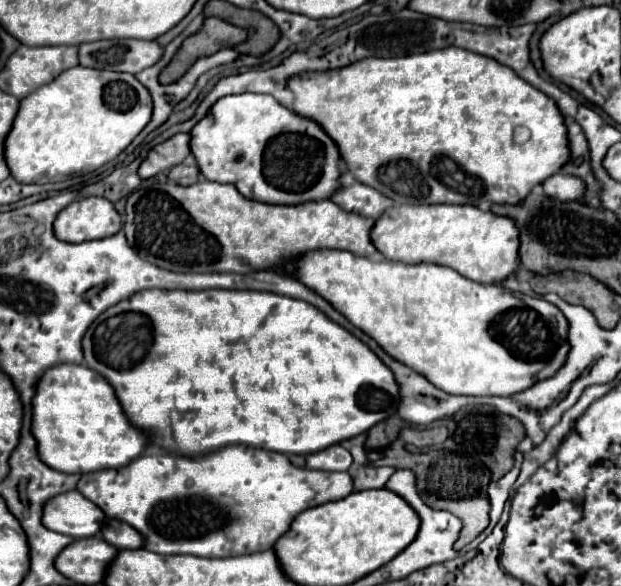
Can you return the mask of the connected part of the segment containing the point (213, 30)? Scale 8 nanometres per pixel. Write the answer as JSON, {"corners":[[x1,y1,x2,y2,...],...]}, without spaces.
{"corners":[[206,17,202,29,182,43,170,65,160,73,160,81,174,83,196,63,196,59,212,55,224,47,236,47,246,39,248,33,242,31,240,27,226,23,224,19,218,17]]}

